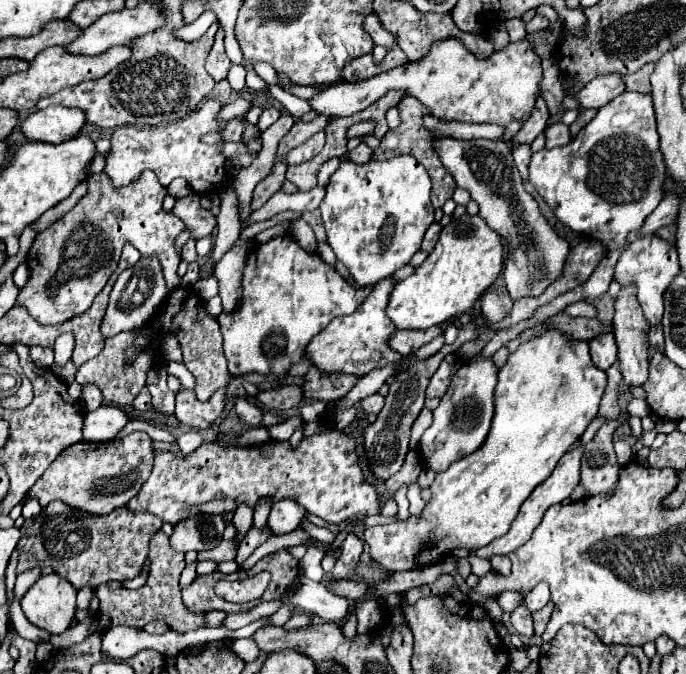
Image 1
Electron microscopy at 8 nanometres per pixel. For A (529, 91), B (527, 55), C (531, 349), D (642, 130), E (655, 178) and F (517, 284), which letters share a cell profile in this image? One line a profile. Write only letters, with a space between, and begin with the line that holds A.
A B
C
D E
F

